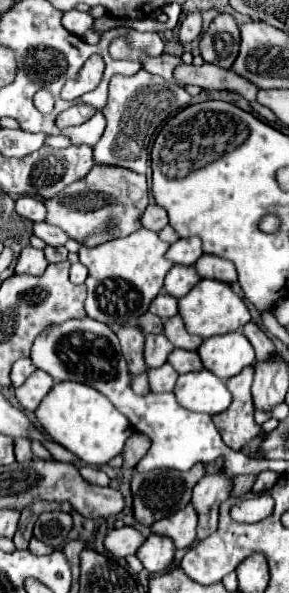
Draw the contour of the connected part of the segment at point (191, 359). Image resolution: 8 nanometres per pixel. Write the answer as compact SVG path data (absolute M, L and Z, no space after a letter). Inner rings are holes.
M173 349L167 363L171 363L177 373L191 373L203 369L199 355L195 351L185 351L185 349Z

